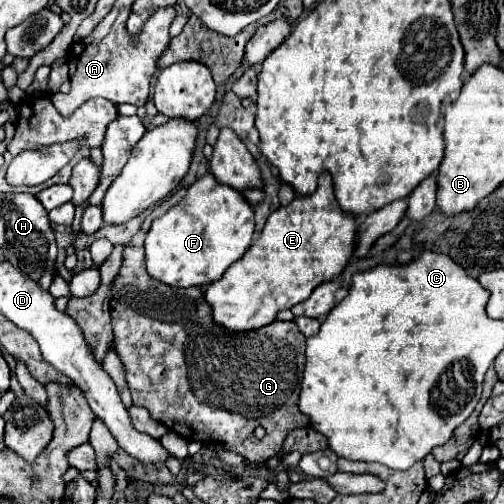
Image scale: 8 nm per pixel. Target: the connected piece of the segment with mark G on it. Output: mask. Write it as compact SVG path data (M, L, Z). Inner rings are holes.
M133 242L123 248L123 264L111 282L111 294L115 352L121 356L133 406L147 408L153 420L185 440L221 442L253 464L267 462L267 458L281 452L281 444L293 428L309 424L297 406L301 392L299 380L305 368L305 336L297 330L295 322L277 320L245 334L229 332L213 324L211 308L205 304L201 288L171 288L153 280L145 270L143 246L135 246ZM255 426L265 428L263 440L253 436Z

